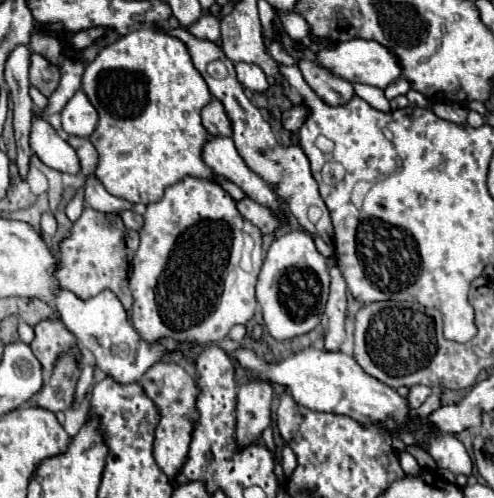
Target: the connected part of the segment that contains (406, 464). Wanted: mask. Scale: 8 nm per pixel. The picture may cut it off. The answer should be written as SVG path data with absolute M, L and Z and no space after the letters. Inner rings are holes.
M408 451L398 453L398 459L400 459L400 467L402 467L408 475L418 475L418 473L420 473L420 467L418 467L416 459L414 459Z

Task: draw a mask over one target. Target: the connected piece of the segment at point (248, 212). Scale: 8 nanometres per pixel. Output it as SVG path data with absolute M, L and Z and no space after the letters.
M248 197L238 201L238 211L248 221L252 221L262 233L274 233L280 227L280 219L276 219L268 207L260 207L256 201L252 201Z

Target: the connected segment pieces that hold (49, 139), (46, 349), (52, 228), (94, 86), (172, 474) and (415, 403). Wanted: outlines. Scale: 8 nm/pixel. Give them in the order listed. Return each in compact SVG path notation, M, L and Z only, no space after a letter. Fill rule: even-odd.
M40 113L32 115L30 147L48 167L60 173L80 173L80 161L76 157L76 151L56 133L56 129L46 119L40 117Z
M56 321L56 323L38 323L36 329L34 329L34 333L36 333L36 337L34 337L34 341L32 341L30 347L32 347L34 355L40 359L44 371L52 371L58 355L68 349L68 343L76 343L76 337L60 321Z
M50 211L42 213L42 233L44 233L46 237L52 237L52 235L56 233L56 227L58 227L58 223L56 223L54 215L52 215Z
M142 27L130 31L116 43L102 47L98 57L86 65L82 77L82 91L96 107L100 121L90 141L100 159L94 175L104 187L130 203L156 203L162 199L164 189L178 183L184 175L208 177L208 165L202 159L202 149L210 141L210 133L202 125L200 111L214 99L204 77L192 65L184 41L168 35L162 27Z
M156 363L156 367L150 367L144 377L140 379L140 385L144 387L146 395L160 407L160 423L156 429L156 441L154 441L154 457L160 469L168 475L170 481L174 481L186 459L188 459L188 447L192 439L194 425L198 421L198 411L196 411L196 399L198 399L198 385L196 377L190 375L186 369L182 369L176 363Z
M414 385L414 387L408 391L406 401L408 401L410 407L420 407L420 403L424 403L424 399L426 399L430 393L432 393L430 387L426 387L426 385Z

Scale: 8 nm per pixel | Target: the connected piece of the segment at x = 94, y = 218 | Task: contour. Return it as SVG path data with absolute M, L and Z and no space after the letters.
M86 207L82 217L74 223L72 235L60 243L60 267L56 269L56 281L60 287L68 287L80 299L90 299L104 289L116 291L124 307L132 307L132 293L128 289L128 279L132 275L132 259L138 249L138 235L130 233L120 215L100 213Z

